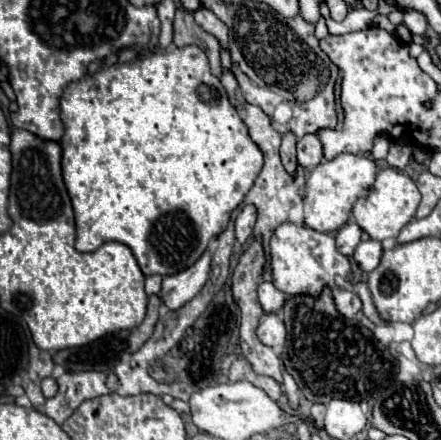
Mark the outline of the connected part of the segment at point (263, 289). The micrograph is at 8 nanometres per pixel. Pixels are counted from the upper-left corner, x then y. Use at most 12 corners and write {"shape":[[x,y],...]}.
{"shape":[[270,281],[258,287],[266,313],[282,309],[286,297]]}

